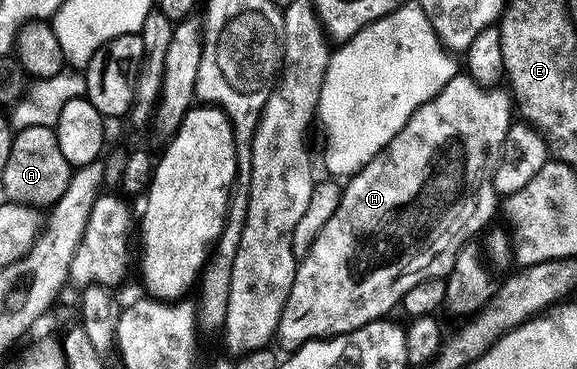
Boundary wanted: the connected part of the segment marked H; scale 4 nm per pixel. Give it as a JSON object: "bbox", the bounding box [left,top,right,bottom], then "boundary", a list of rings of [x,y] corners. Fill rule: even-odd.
{"bbox":[276,73,514,352],"boundary":[[[458,73],[433,99],[423,103],[408,118],[402,130],[361,171],[357,171],[343,184],[340,193],[340,204],[338,209],[334,209],[334,217],[330,217],[330,221],[326,221],[326,225],[322,225],[322,229],[314,237],[306,257],[296,264],[294,285],[290,285],[290,297],[286,297],[286,305],[282,309],[282,317],[278,321],[278,329],[276,330],[276,339],[278,343],[285,347],[285,352],[297,351],[302,344],[310,343],[314,339],[331,339],[333,335],[345,335],[367,323],[383,320],[385,318],[383,315],[395,303],[397,306],[403,300],[404,295],[410,293],[410,289],[414,289],[414,285],[418,285],[427,279],[444,279],[447,277],[456,260],[454,253],[460,252],[454,251],[454,249],[460,249],[468,242],[468,238],[466,238],[468,225],[466,223],[470,221],[472,213],[480,207],[478,205],[480,189],[476,187],[474,177],[476,177],[476,173],[480,169],[480,163],[484,159],[484,151],[490,145],[502,148],[506,141],[506,133],[514,122],[514,99],[503,86],[501,87],[500,85],[476,83],[467,73]]]}

